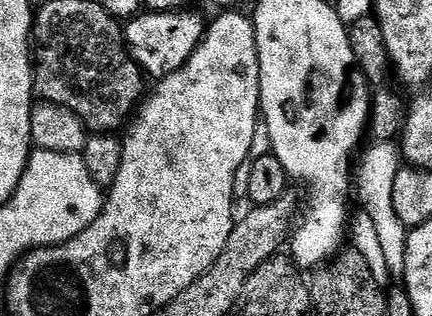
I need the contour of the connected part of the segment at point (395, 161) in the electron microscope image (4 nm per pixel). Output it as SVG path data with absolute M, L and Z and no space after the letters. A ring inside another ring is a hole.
M375 141L371 149L362 157L362 162L356 165L356 201L361 212L372 219L376 227L377 238L384 247L385 258L391 274L398 275L406 268L406 225L400 223L400 215L396 215L396 206L392 204L392 187L396 183L396 175L403 168L404 158L399 146L394 141Z

